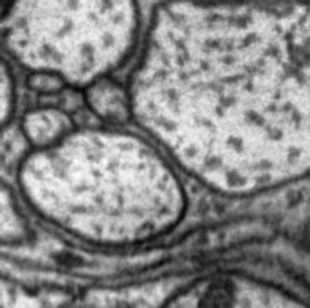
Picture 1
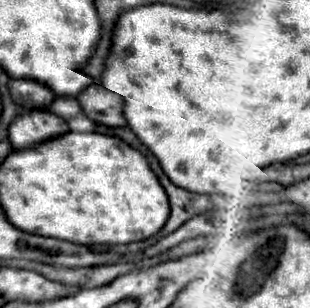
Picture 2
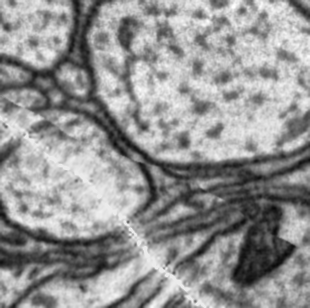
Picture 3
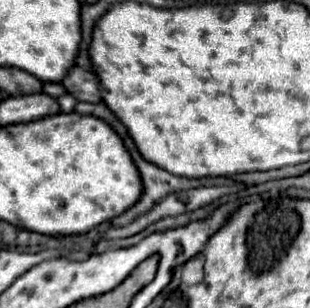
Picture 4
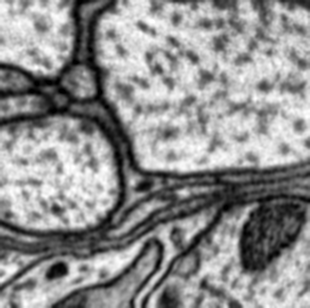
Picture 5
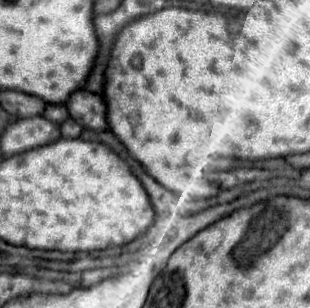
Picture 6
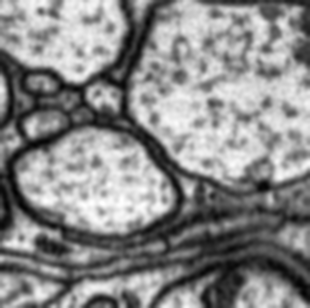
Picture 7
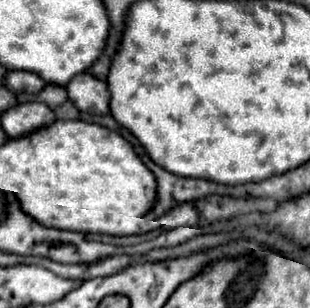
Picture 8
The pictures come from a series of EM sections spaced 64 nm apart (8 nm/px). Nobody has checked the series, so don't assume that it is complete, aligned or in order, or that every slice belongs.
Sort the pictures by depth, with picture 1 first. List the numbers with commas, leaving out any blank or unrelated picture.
1, 7, 8, 2, 6, 3, 4, 5

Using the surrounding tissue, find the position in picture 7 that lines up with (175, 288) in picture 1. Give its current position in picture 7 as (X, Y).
(173, 287)

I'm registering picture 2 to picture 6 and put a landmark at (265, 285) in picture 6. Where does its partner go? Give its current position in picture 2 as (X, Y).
(273, 304)

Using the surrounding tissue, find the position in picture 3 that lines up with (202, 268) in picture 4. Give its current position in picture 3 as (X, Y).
(196, 272)

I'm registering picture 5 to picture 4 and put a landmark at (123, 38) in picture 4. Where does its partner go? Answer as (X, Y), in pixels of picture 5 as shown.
(133, 30)

